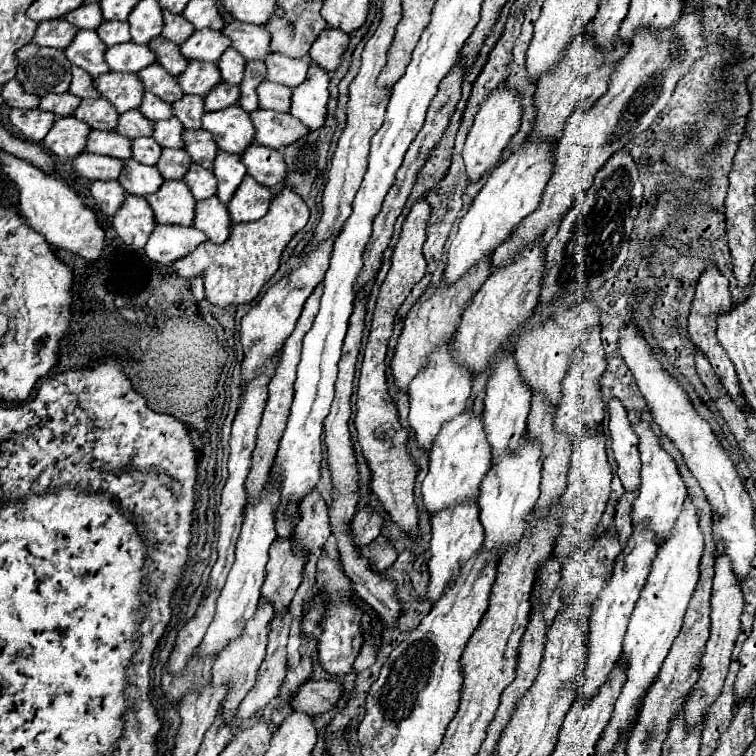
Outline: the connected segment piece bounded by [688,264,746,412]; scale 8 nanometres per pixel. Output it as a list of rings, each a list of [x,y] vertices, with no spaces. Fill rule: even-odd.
[[[712,264],[708,266],[700,278],[698,278],[698,284],[696,284],[696,294],[694,294],[694,300],[692,300],[692,308],[690,308],[690,316],[688,316],[688,334],[692,338],[692,342],[708,356],[710,364],[712,364],[712,370],[716,372],[716,376],[720,378],[722,386],[728,390],[728,394],[732,398],[736,399],[737,406],[744,412],[746,408],[746,402],[743,394],[740,394],[740,388],[738,388],[738,382],[736,382],[736,370],[734,370],[734,364],[730,362],[726,350],[718,344],[716,340],[716,316],[718,312],[722,310],[728,310],[732,304],[732,298],[730,298],[730,292],[728,292],[728,278],[720,274],[720,270]]]

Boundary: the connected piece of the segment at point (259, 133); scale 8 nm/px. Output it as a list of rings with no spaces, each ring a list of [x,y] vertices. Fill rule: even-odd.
[[[258,108],[250,112],[250,120],[256,128],[254,142],[268,146],[268,148],[284,148],[296,142],[300,136],[304,136],[304,132],[308,132],[308,128],[300,124],[300,120],[284,112],[272,112],[272,110]]]

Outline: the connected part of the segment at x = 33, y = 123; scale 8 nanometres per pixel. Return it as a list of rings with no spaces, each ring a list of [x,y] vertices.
[[[12,108],[10,110],[10,122],[22,132],[22,136],[30,142],[42,142],[42,138],[48,134],[52,128],[56,116],[52,112],[42,112],[38,108],[34,110],[20,110]]]

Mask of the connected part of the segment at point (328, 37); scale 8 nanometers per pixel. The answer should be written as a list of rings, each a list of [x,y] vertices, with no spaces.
[[[326,28],[314,40],[314,44],[310,48],[310,56],[320,68],[334,72],[340,64],[340,56],[346,50],[348,42],[350,42],[350,38],[346,32],[340,32],[338,28]]]

